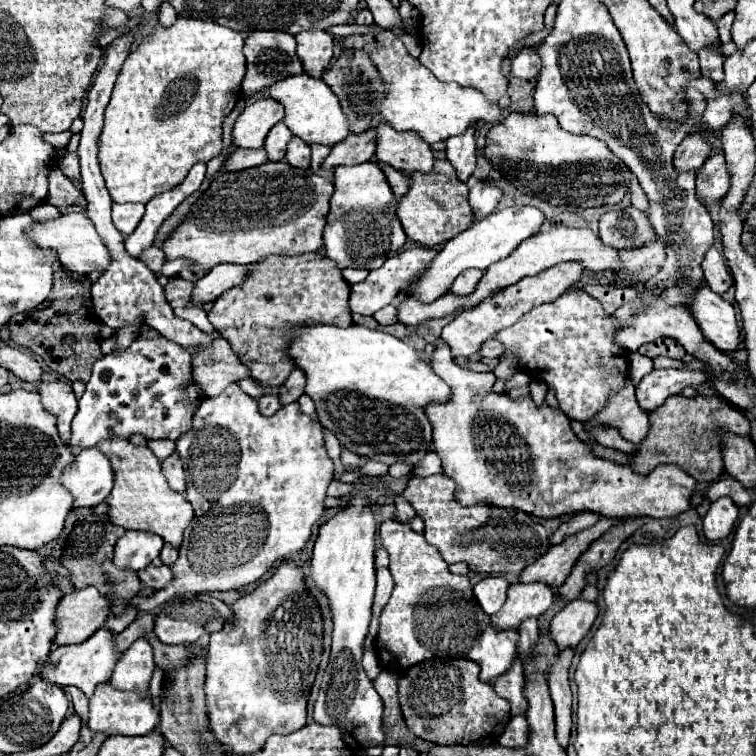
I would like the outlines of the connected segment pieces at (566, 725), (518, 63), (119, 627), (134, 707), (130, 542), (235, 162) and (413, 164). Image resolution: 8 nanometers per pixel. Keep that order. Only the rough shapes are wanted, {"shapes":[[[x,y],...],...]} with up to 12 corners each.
{"shapes":[[[564,648],[550,672],[556,738],[566,750],[572,730],[570,664]],[[536,48],[520,50],[512,60],[512,76],[536,78],[542,60]],[[134,606],[119,617],[110,615],[104,628],[119,634],[136,619]],[[98,684],[92,730],[144,736],[160,724],[152,694]],[[126,530],[116,542],[114,564],[134,572],[152,564],[164,540]],[[234,150],[226,162],[226,172],[240,172],[268,160],[260,150]],[[380,124],[376,160],[398,172],[432,172],[420,136]]]}

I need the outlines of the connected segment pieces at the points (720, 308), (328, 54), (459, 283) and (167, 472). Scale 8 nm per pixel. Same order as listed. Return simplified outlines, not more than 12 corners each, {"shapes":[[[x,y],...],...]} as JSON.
{"shapes":[[[702,284],[690,302],[718,350],[744,348],[734,306]],[[328,32],[294,36],[304,72],[320,78],[328,68],[334,38]],[[468,270],[454,280],[454,296],[470,296],[476,290],[482,272]],[[178,454],[162,462],[162,472],[172,490],[184,492],[184,468]]]}

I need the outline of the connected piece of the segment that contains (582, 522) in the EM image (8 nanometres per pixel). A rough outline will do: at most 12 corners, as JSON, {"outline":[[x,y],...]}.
{"outline":[[582,512],[564,522],[552,536],[550,546],[560,544],[600,520],[598,514]]}

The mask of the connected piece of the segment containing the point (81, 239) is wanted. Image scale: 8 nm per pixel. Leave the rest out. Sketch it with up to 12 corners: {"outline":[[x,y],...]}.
{"outline":[[84,212],[34,220],[26,234],[70,272],[110,264]]}

